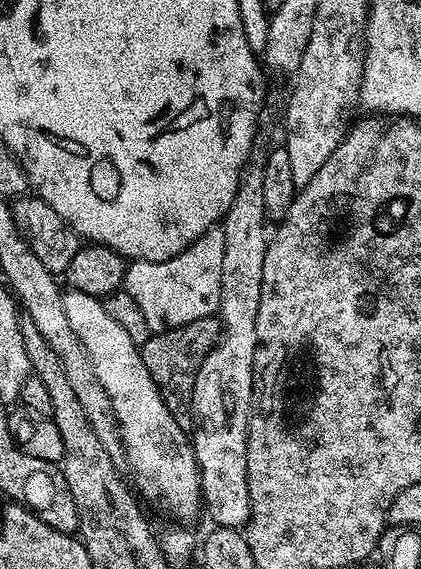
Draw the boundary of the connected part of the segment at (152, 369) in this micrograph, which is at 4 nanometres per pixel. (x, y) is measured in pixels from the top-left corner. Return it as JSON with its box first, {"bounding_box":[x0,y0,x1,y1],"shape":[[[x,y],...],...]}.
{"bounding_box":[140,315,224,432],"shape":[[[218,315],[206,316],[195,322],[187,323],[183,327],[154,333],[140,347],[140,356],[159,388],[159,395],[169,406],[170,413],[176,418],[177,424],[188,432],[192,431],[195,425],[191,402],[196,375],[199,373],[201,362],[219,344],[224,330],[222,319]]]}

